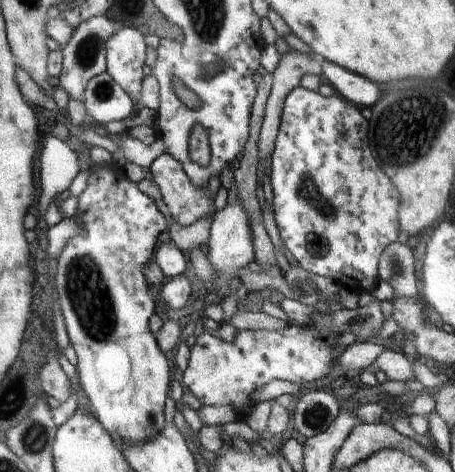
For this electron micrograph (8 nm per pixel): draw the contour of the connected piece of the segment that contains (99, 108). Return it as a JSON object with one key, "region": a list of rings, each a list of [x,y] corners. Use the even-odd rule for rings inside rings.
{"region":[[[103,72],[98,78],[91,82],[86,93],[85,105],[89,113],[96,121],[106,125],[111,121],[122,121],[127,119],[135,110],[135,102],[131,96],[107,73]]]}

